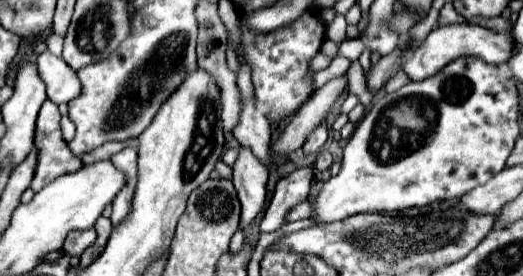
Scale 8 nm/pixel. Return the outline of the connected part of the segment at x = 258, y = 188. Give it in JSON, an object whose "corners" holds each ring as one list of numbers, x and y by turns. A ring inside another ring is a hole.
{"corners":[[241,147,239,157,233,165,233,185,237,189,237,197,241,203,241,231,247,231,247,227,253,223,257,213,265,205,265,185,267,185,269,169,261,165,255,155,251,155,249,149]]}

